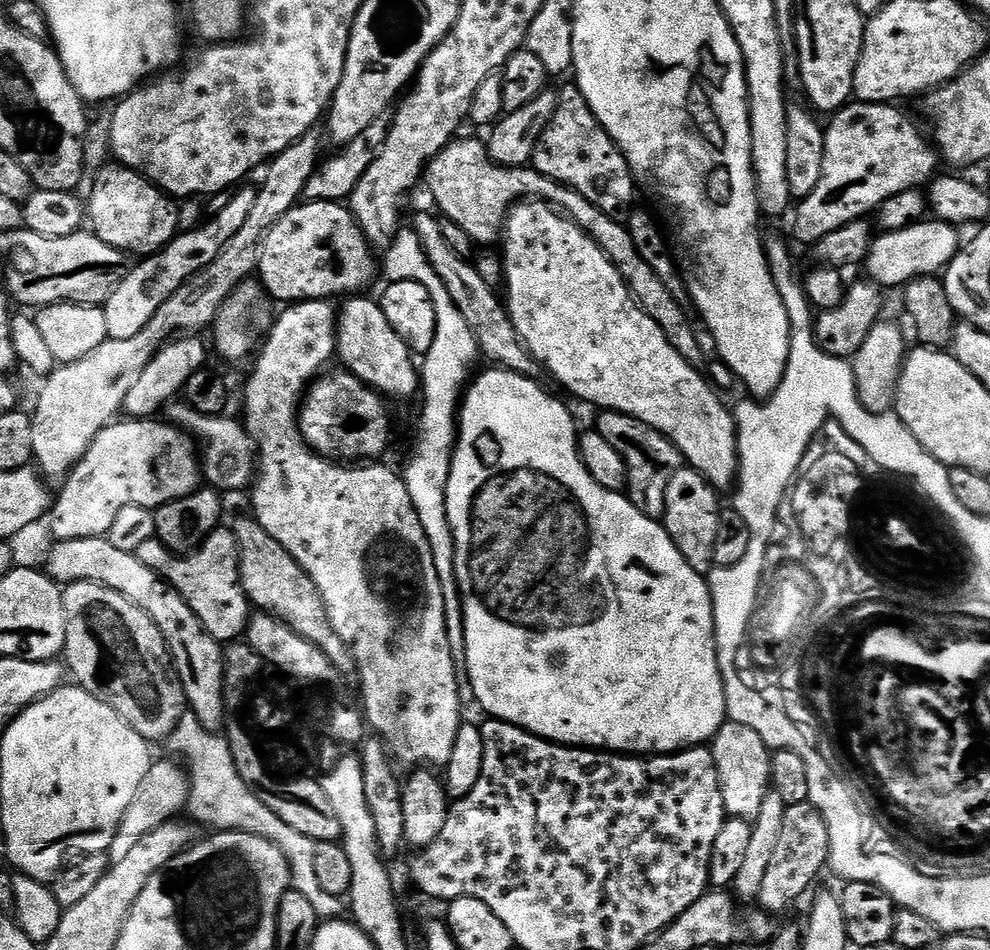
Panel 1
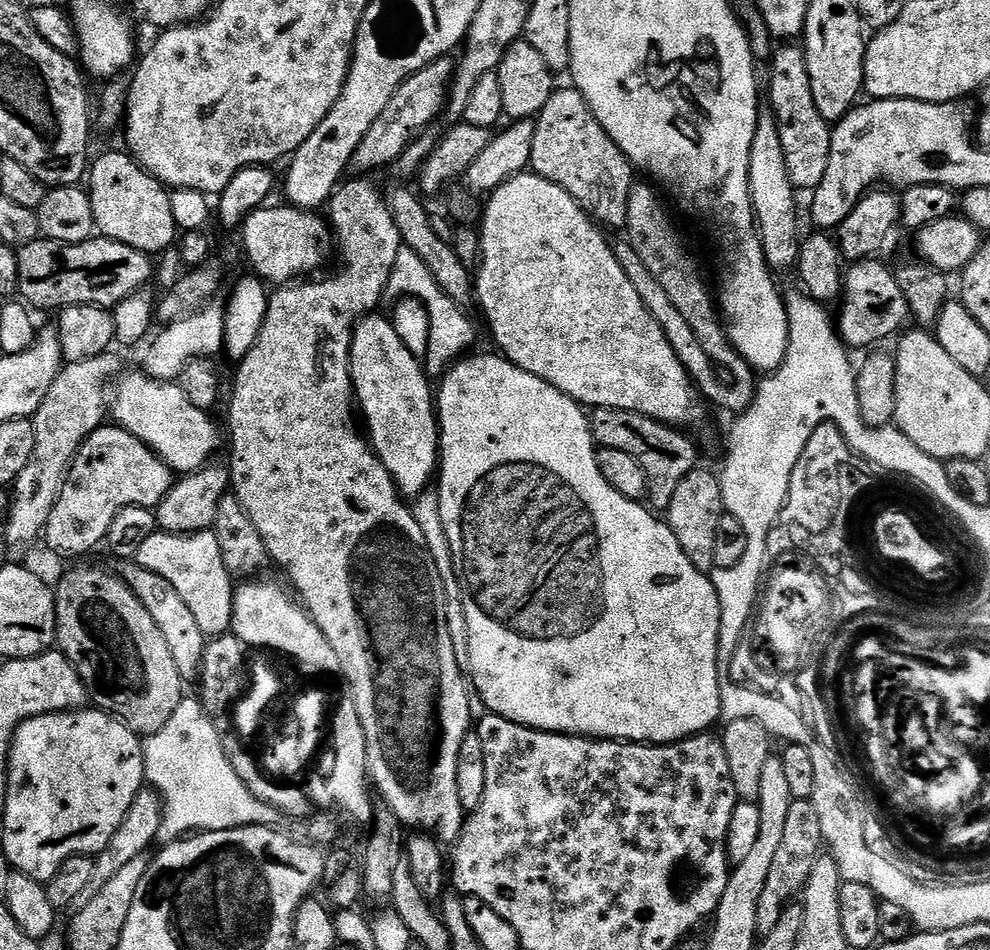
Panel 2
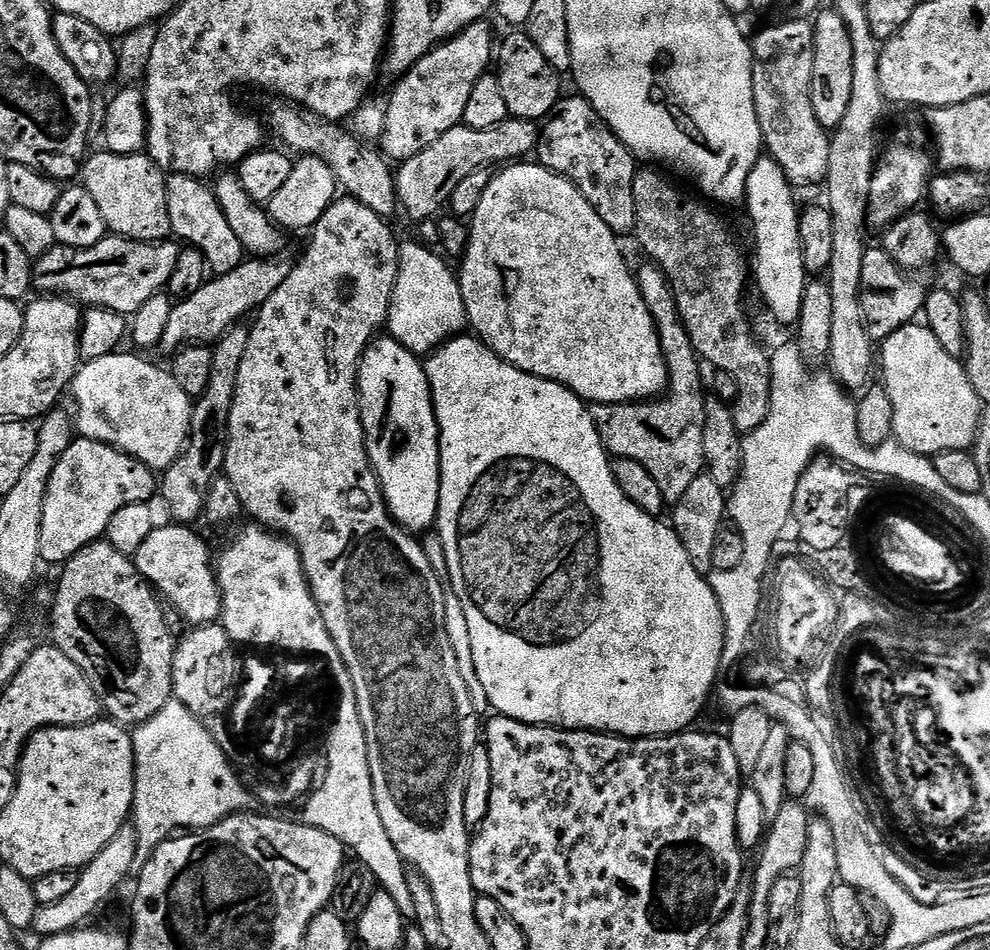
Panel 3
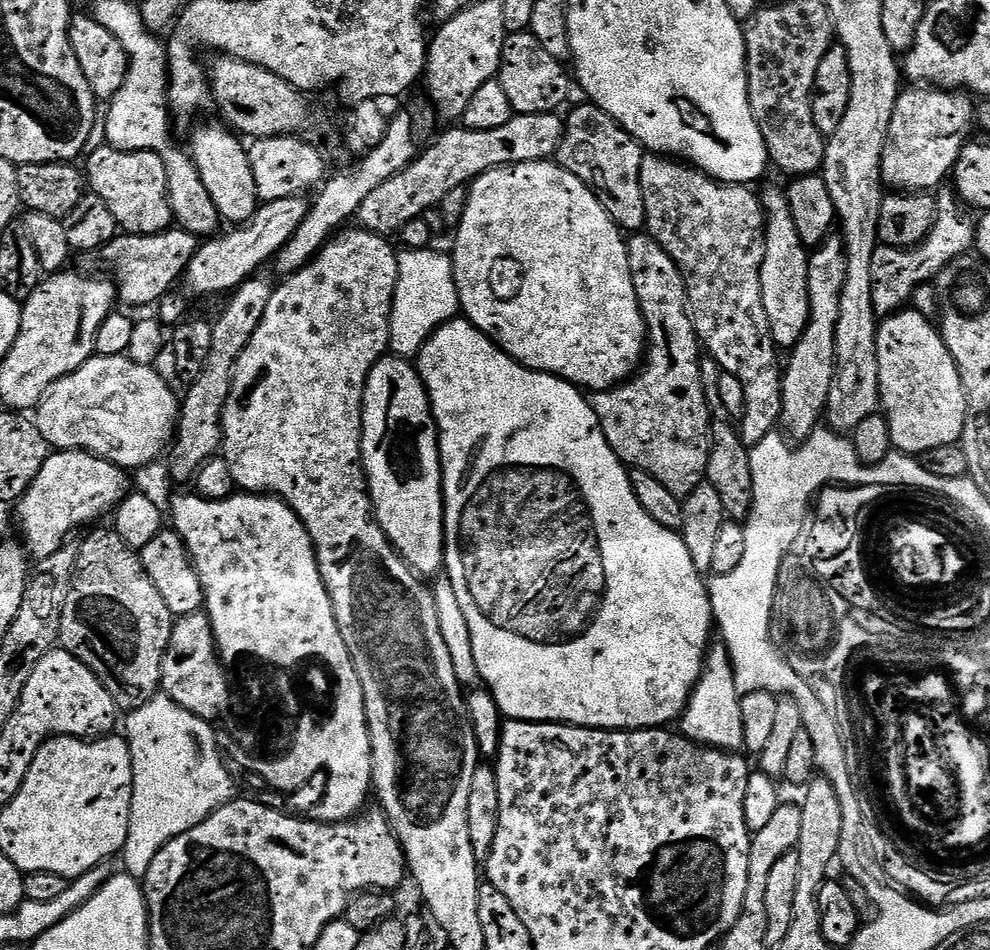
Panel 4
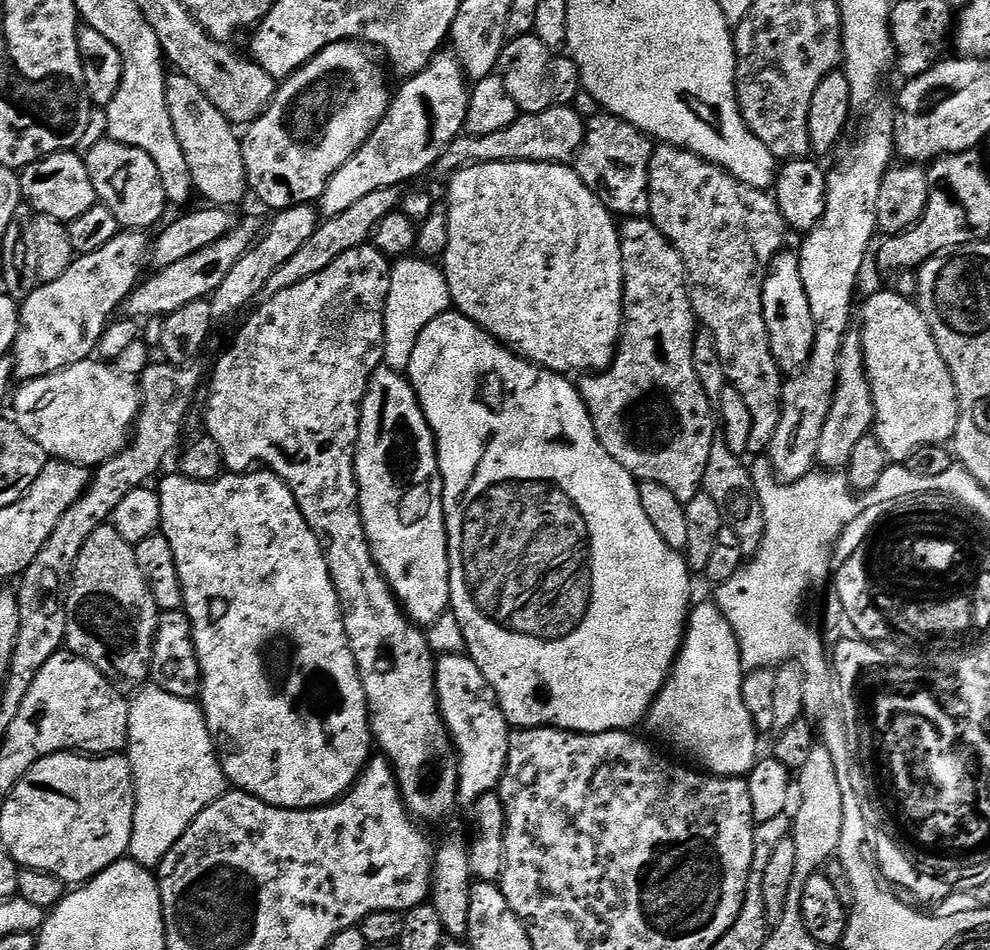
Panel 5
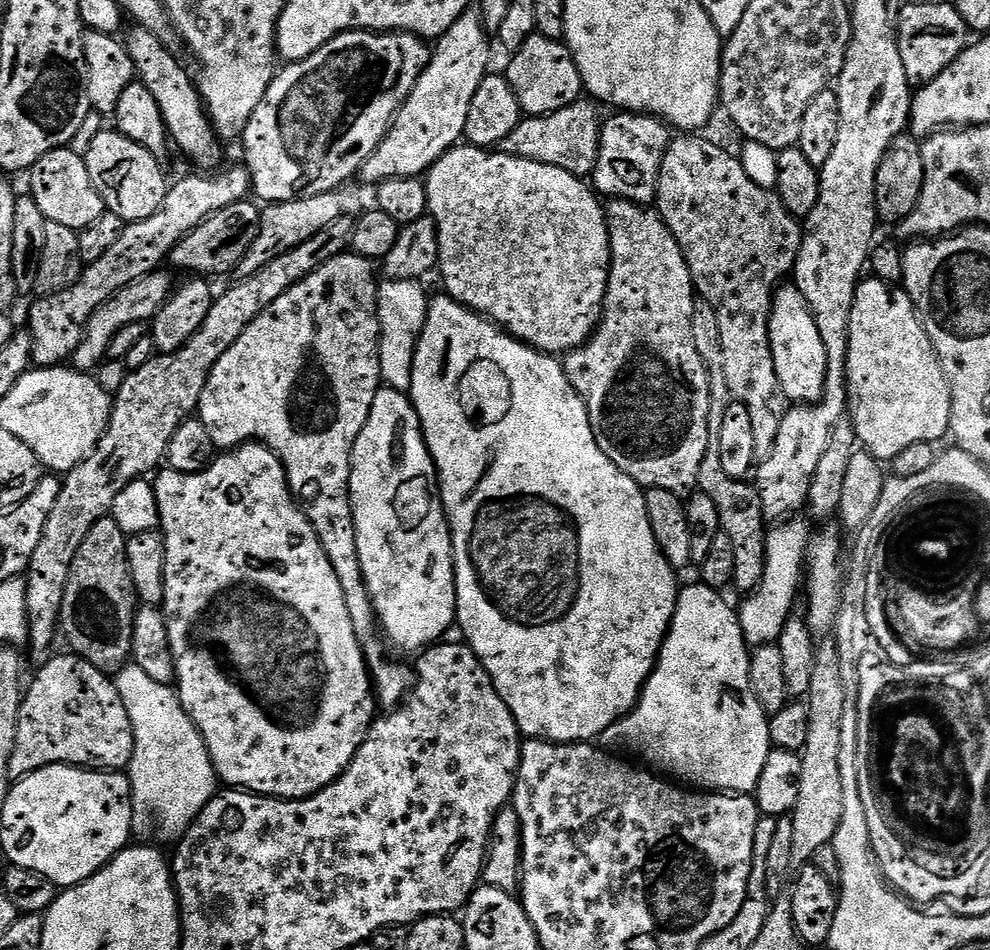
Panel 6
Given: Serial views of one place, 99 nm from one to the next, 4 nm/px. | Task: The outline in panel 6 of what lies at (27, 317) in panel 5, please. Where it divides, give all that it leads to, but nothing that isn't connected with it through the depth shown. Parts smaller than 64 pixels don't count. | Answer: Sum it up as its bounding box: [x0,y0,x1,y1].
[27,166,252,368]

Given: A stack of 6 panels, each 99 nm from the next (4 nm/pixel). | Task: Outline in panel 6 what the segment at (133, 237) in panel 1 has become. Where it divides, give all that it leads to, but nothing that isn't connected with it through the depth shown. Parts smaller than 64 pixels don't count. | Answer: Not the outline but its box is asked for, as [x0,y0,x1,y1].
[84,130,170,222]

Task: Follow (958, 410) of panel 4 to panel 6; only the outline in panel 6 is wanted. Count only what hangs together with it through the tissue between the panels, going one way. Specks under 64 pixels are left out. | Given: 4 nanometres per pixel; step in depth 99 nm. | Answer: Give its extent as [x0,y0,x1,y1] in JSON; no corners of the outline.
[846,278,952,462]

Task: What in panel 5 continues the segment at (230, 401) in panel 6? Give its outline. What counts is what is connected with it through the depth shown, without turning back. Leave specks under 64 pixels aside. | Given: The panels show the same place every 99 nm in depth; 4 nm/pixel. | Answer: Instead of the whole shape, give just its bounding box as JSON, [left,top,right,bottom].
[203,243,458,821]

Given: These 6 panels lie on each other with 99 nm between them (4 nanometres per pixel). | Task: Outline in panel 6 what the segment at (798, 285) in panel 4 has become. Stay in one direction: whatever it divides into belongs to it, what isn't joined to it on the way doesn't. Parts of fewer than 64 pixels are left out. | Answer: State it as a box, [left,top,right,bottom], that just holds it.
[768,282,826,404]

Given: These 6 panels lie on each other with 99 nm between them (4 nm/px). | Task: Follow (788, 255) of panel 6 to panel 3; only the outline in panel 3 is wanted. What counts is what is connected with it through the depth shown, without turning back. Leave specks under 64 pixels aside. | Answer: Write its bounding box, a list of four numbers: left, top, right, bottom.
[634,166,772,434]

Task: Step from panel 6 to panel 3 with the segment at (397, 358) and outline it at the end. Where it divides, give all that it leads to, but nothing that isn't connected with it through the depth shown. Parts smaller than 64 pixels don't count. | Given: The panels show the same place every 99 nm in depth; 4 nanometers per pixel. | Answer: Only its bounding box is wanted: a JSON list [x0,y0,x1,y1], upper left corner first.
[387,243,468,358]

